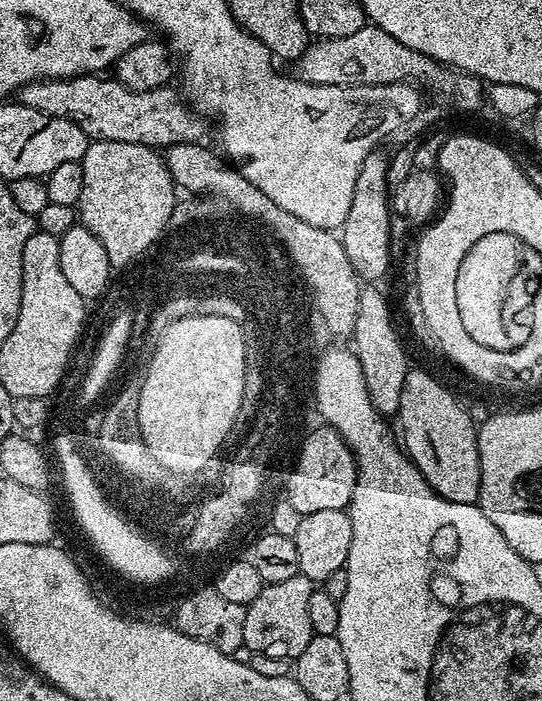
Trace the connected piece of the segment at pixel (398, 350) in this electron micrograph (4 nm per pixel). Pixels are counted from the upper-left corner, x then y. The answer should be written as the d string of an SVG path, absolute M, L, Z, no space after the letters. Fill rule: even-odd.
M364 286L360 290L358 314L356 315L356 357L360 359L360 371L365 374L366 388L370 400L379 410L381 416L392 418L399 413L402 386L406 382L406 374L410 371L408 356L404 353L404 344L396 333L396 324L392 321L392 312L379 292L379 287Z

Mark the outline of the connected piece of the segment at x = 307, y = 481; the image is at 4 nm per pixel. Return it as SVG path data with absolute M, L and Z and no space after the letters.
M318 432L312 440L308 440L308 448L306 454L300 459L300 468L292 476L292 500L295 503L295 510L298 510L301 516L306 514L318 514L318 510L345 510L348 507L348 503L352 500L354 494L354 486L356 485L356 457L352 455L352 451L348 446L341 446L340 442L332 437L332 432Z

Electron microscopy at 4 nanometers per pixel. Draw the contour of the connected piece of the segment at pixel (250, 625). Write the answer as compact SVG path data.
M294 575L283 582L265 585L258 598L247 605L246 623L243 627L244 645L254 654L268 657L295 659L306 650L314 635L310 626L310 595L316 590L315 581L305 575Z

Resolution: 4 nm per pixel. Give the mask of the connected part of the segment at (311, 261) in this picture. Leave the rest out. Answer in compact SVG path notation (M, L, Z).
M171 144L163 153L164 165L172 183L177 189L192 188L192 190L216 190L216 194L230 200L232 206L253 216L264 216L265 226L270 226L274 234L290 248L294 260L304 268L304 276L311 281L312 287L319 292L332 292L332 288L340 288L340 284L362 284L359 276L354 274L353 264L346 262L346 250L343 239L331 229L311 226L300 218L290 214L278 206L272 198L258 190L244 174L233 165L224 168L214 156L200 148L192 148L184 144Z

